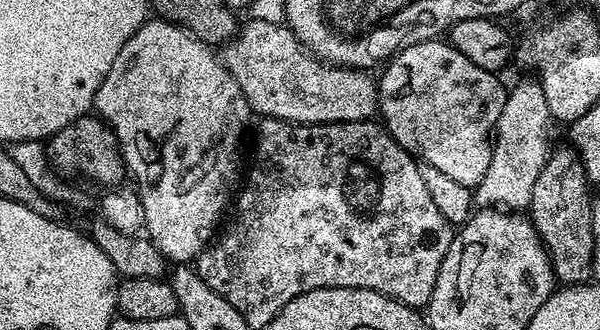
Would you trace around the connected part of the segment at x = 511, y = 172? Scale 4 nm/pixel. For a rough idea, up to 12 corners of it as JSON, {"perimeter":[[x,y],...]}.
{"perimeter":[[537,80],[507,92],[475,206],[522,211],[552,152]]}

